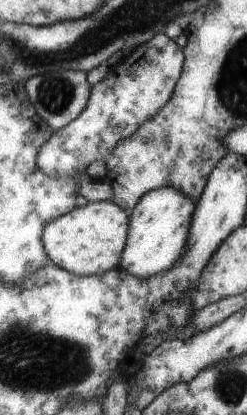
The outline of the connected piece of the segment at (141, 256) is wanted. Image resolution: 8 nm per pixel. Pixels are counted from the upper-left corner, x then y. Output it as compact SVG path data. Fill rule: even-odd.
M162 187L145 194L131 211L129 239L120 266L143 279L172 270L184 258L195 213L196 203L175 188Z

